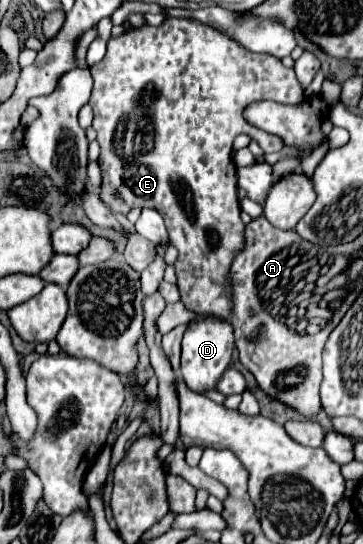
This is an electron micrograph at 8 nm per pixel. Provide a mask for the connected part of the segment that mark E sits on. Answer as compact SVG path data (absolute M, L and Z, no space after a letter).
M165 19L159 27L143 25L143 29L129 29L119 37L111 37L107 41L103 61L89 67L85 53L95 37L97 29L91 27L77 39L75 65L79 69L89 69L95 81L89 105L93 107L93 129L97 131L101 147L99 197L111 211L123 215L127 215L133 207L159 211L169 231L169 243L179 251L175 269L181 303L199 317L229 321L233 309L229 281L231 261L245 245L245 225L239 217L241 209L231 145L237 135L245 133L259 143L263 153L283 149L283 139L271 133L257 133L257 127L243 119L243 109L247 103L261 99L299 105L303 101L303 91L295 72L286 68L277 57L267 57L267 53L247 53L243 45L235 45L231 37L223 37L219 29L209 29L209 25L203 25L197 19Z

